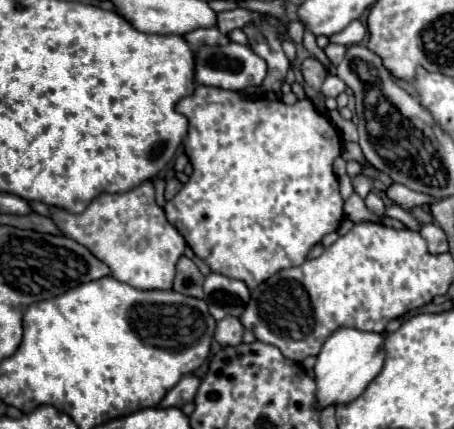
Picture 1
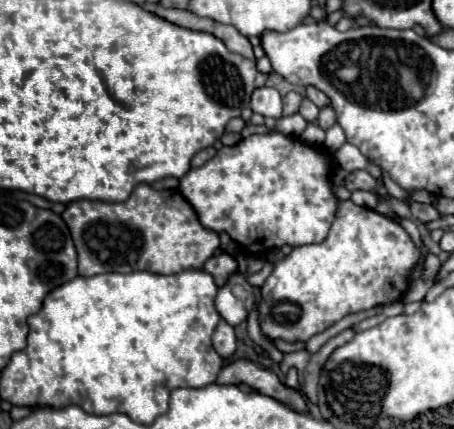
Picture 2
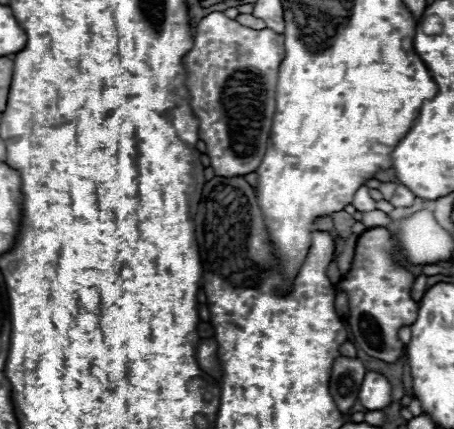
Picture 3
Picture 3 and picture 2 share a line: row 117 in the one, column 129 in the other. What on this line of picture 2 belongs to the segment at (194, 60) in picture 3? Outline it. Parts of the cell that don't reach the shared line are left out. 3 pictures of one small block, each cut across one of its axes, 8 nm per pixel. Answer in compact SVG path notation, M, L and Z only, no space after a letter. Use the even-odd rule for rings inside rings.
M148 184L134 188L128 200L116 204L102 204L100 200L76 200L66 206L62 218L72 234L78 252L78 274L96 276L106 272L136 272L146 270L154 274L176 274L184 270L200 270L212 252L220 246L218 234L200 226L192 206L182 198L178 190L154 190Z

